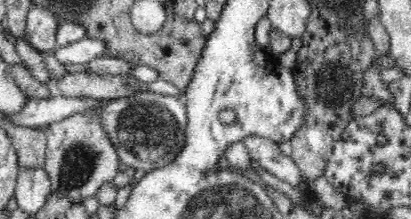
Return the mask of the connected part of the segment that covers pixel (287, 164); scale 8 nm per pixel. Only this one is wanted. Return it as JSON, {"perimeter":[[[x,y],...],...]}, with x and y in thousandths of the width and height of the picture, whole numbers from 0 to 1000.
{"perimeter":[[[611,621],[596,626],[589,653],[603,680],[608,717],[667,808],[720,858],[737,845],[725,758],[703,712],[686,703],[674,648],[635,621]]]}

